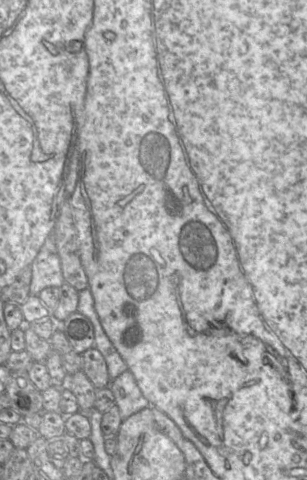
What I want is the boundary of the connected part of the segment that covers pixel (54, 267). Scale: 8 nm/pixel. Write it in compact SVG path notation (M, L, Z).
M52 236L45 239L30 267L30 295L38 295L47 287L61 287L65 283L60 257Z

